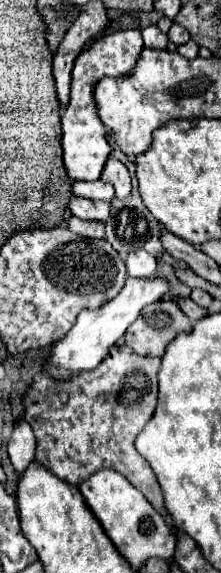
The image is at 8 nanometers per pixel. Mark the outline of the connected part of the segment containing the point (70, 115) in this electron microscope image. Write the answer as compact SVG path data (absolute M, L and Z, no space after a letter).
M116 31L102 35L96 39L88 49L84 49L74 63L72 71L72 91L70 91L70 103L62 115L62 159L66 173L72 181L96 181L100 179L100 173L104 169L106 159L110 157L110 145L106 141L108 129L102 125L96 113L96 101L94 101L94 83L102 77L118 77L128 75L142 51L142 35L140 31Z

